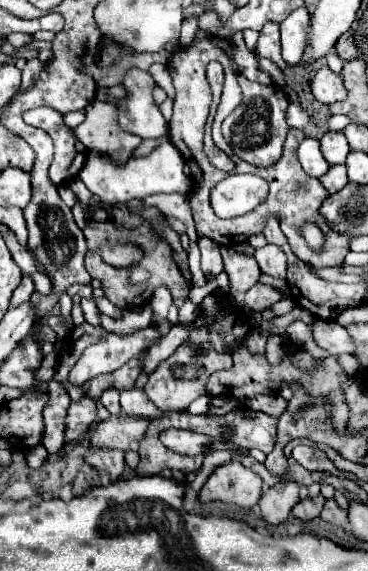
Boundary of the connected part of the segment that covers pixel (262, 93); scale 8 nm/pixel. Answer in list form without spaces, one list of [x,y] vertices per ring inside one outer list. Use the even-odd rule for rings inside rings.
[[[238,76],[238,84],[242,88],[242,104],[222,122],[222,134],[230,144],[232,152],[250,162],[252,166],[272,166],[282,156],[282,142],[290,126],[286,124],[286,106],[288,98],[280,86],[252,82],[246,76]]]

